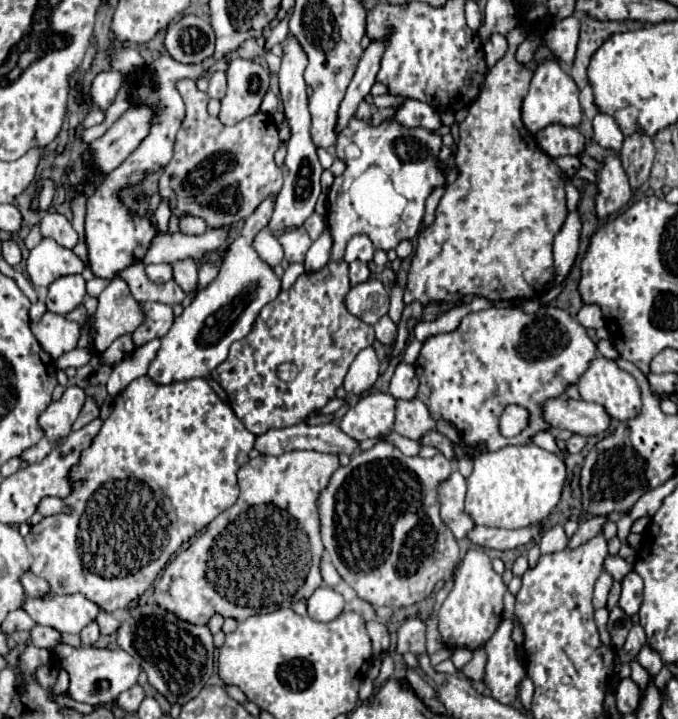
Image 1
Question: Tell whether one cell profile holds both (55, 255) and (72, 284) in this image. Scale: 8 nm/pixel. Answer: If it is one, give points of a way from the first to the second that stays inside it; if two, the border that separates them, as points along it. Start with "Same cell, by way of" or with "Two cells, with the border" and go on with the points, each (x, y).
Two cells, with the border (44, 296), (56, 279), (66, 275), (81, 274)

